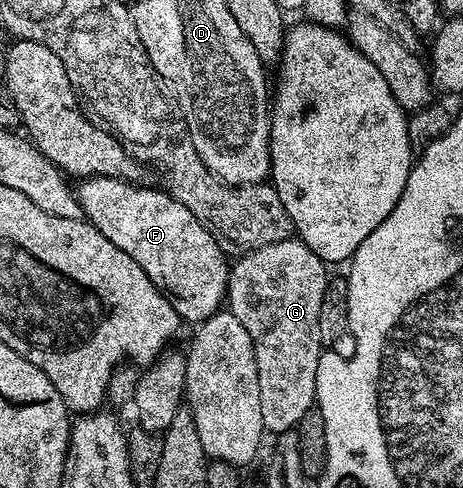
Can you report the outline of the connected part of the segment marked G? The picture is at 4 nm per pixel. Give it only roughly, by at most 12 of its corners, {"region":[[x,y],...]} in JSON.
{"region":[[298,237],[231,264],[265,432],[316,401],[329,268]]}

